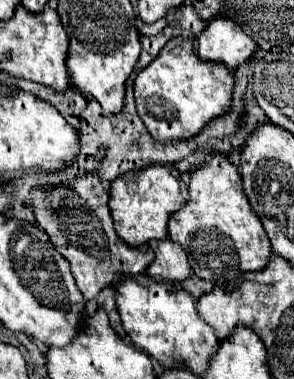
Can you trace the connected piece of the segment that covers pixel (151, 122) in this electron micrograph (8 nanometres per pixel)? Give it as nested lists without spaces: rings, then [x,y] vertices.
[[[171,38],[159,56],[135,78],[137,114],[157,142],[195,136],[205,122],[225,114],[231,104],[233,72],[219,62],[199,62],[193,40]]]

